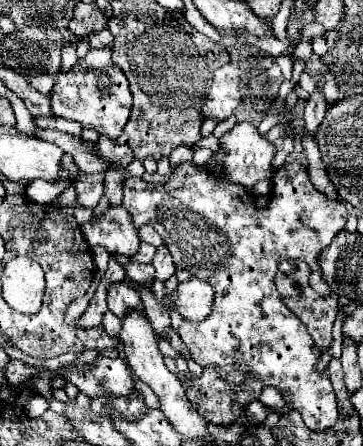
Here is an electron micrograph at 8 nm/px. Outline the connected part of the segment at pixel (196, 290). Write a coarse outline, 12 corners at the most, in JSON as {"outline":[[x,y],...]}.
{"outline":[[189,278],[177,286],[177,312],[201,322],[213,308],[209,282]]}

